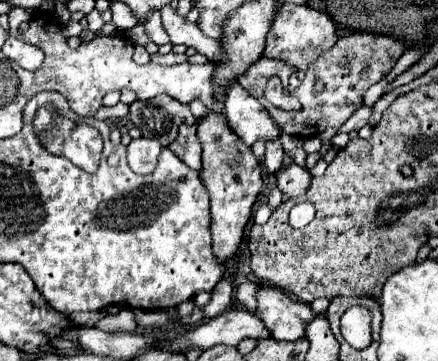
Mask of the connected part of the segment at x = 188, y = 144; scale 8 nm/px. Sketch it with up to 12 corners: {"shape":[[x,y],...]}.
{"shape":[[182,124],[170,150],[192,170],[200,170],[202,146],[196,124]]}

